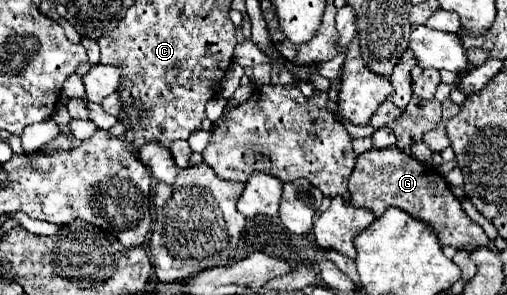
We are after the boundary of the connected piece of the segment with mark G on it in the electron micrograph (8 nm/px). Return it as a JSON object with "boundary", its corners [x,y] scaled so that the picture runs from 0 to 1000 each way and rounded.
{"boundary":[[[783,502],[724,508],[720,522],[704,529],[700,576],[688,603],[692,692],[724,705],[744,739],[771,698],[795,705],[803,725],[842,759],[858,786],[870,834],[909,841],[913,827],[945,827],[945,834],[968,827],[953,773],[913,719],[909,685],[893,664],[878,603],[850,569],[854,563],[830,556],[826,542],[819,542],[815,529],[803,529],[799,515]]]}

